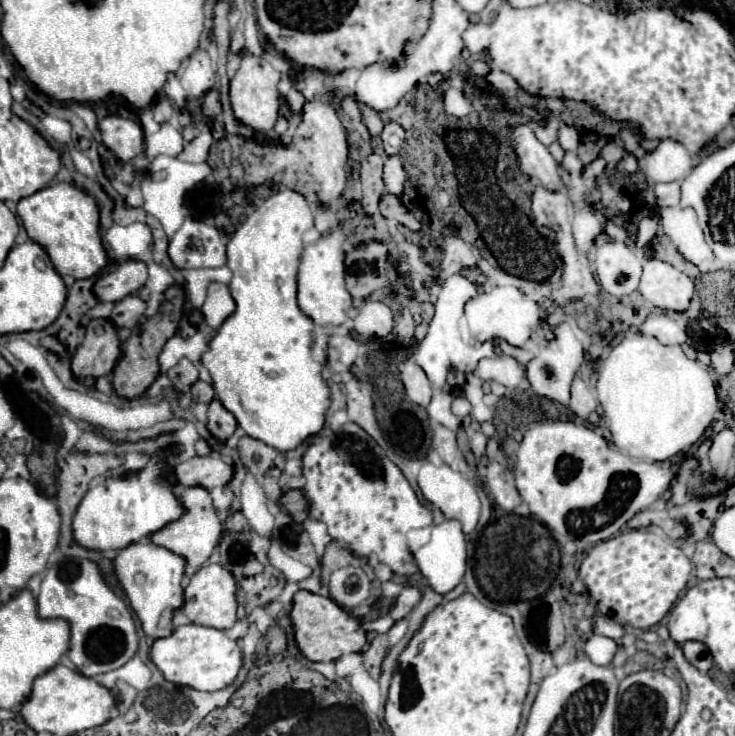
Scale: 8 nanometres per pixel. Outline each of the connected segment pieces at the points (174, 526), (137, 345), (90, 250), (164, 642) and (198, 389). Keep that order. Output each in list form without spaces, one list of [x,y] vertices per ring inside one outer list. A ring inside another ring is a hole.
[[[189,487],[189,489],[183,489],[179,493],[179,497],[181,497],[181,505],[183,505],[183,515],[177,521],[167,523],[163,529],[151,533],[151,543],[181,555],[187,561],[187,565],[191,565],[191,567],[201,567],[211,557],[213,549],[217,547],[217,541],[221,539],[221,521],[211,505],[211,497],[205,489]]]
[[[177,285],[169,287],[157,315],[147,319],[145,325],[139,325],[137,329],[133,329],[129,339],[121,343],[121,357],[117,361],[117,367],[111,373],[111,381],[113,381],[113,389],[115,389],[117,397],[123,397],[123,399],[141,397],[151,387],[151,383],[157,379],[157,375],[159,375],[157,355],[161,353],[167,339],[171,339],[177,333],[177,325],[183,315],[183,301],[185,301],[183,289]]]
[[[53,183],[17,203],[27,237],[39,243],[49,255],[55,271],[63,277],[93,277],[107,265],[107,255],[99,237],[99,207],[91,195],[69,183]]]
[[[193,623],[175,627],[169,637],[155,639],[149,657],[167,681],[199,691],[217,691],[231,685],[241,669],[241,651],[235,641],[231,641],[219,629]]]
[[[195,381],[191,385],[191,397],[193,401],[201,401],[201,403],[211,403],[211,399],[215,397],[215,391],[209,383],[203,383],[203,381]]]

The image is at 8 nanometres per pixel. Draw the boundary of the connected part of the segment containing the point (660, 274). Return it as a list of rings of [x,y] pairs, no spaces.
[[[659,259],[645,263],[639,291],[651,305],[671,311],[687,311],[695,297],[693,281]]]

